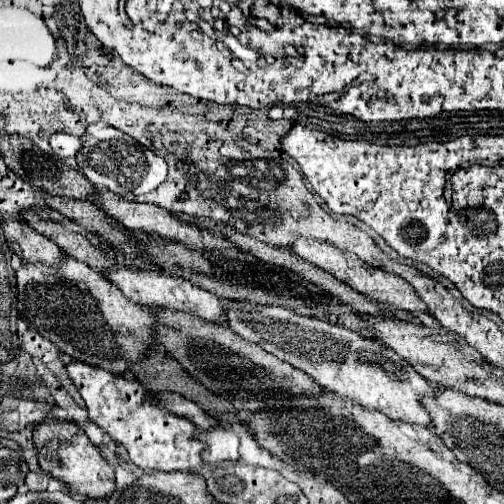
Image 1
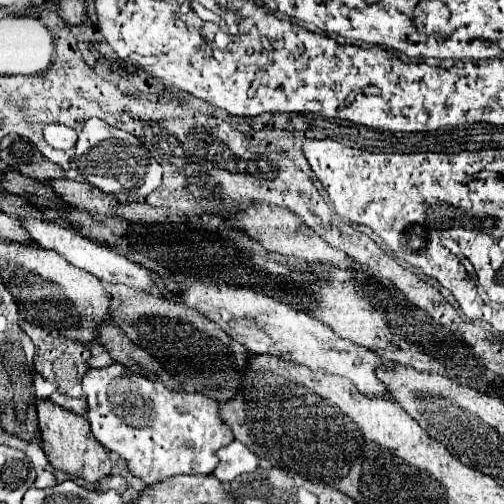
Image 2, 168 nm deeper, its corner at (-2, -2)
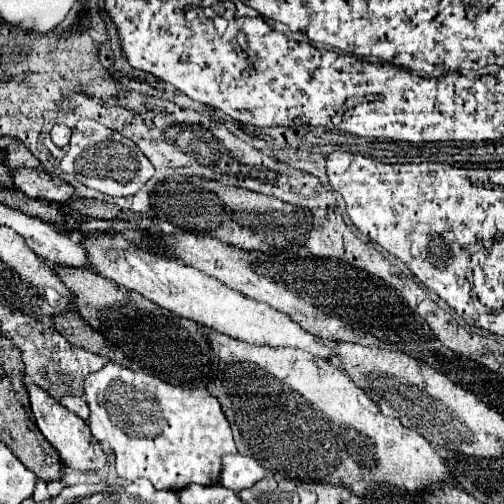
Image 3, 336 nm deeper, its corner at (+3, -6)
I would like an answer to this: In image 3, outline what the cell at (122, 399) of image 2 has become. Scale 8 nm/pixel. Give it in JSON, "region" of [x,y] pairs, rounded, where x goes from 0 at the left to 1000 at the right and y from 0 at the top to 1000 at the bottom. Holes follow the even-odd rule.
{"region":[[[232,720],[181,740],[169,752],[165,792],[181,808],[177,847],[192,875],[212,879],[228,903],[228,931],[240,950],[296,950],[312,970],[355,974],[375,958],[427,962],[438,942],[438,911],[450,899],[470,899],[454,835],[446,831],[435,796],[411,772],[375,772],[319,756],[280,732],[264,736]]]}

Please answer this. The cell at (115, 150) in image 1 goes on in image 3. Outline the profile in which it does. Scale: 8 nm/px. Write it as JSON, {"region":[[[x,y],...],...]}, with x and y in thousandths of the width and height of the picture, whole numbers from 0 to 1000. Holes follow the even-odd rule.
{"region":[[[161,236],[145,256],[145,268],[137,252],[109,248],[101,256],[101,276],[113,292],[129,292],[137,284],[129,312],[121,315],[121,335],[129,343],[149,347],[149,355],[169,371],[181,371],[220,391],[248,391],[272,383],[308,343],[300,323],[260,276],[181,236]]]}

